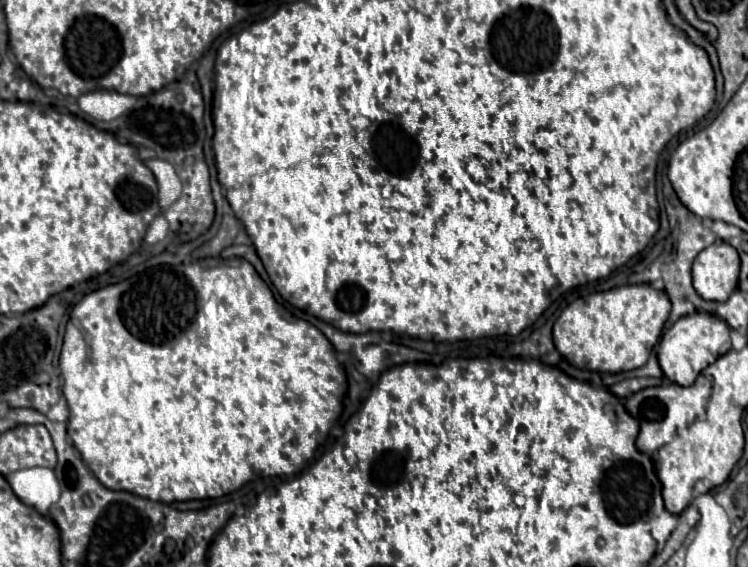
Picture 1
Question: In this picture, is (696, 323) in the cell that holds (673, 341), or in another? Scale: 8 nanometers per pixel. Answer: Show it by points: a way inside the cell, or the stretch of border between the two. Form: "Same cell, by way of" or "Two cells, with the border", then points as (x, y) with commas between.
Same cell, by way of (685, 339)

